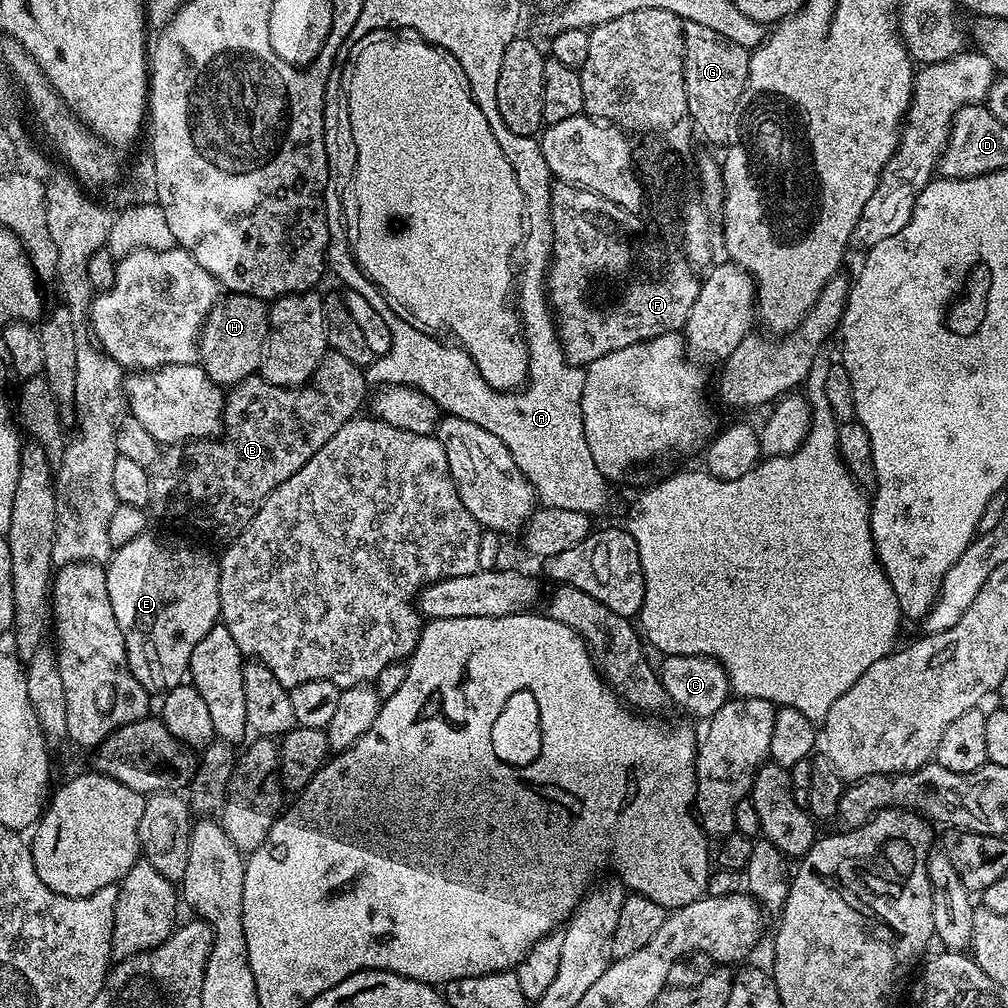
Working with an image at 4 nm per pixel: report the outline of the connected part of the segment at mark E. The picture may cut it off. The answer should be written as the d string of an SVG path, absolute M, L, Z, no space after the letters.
M145 534L134 538L134 542L126 542L126 546L115 549L106 564L106 590L110 590L110 606L114 606L114 618L118 622L118 630L122 630L122 638L126 642L126 658L134 678L142 682L142 686L150 694L163 694L174 686L182 683L188 676L188 663L190 654L194 654L194 646L210 634L210 630L218 623L220 615L220 566L217 557L211 556L208 552L203 552L200 548L187 548L184 544L179 544L176 540L159 540L153 534Z

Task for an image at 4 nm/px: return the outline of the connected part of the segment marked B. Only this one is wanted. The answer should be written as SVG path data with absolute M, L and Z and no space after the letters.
M335 354L325 356L311 380L298 388L274 386L270 382L266 382L264 377L259 374L247 376L240 384L231 385L231 387L227 389L224 398L224 423L219 437L210 440L194 440L179 446L172 446L163 453L162 463L159 465L155 475L152 476L152 485L150 486L151 515L155 517L155 519L157 516L158 519L165 520L168 524L185 524L190 531L197 532L198 535L205 536L208 540L231 542L238 539L246 530L246 526L250 526L254 514L258 514L262 502L266 502L268 495L282 482L286 482L286 478L290 478L295 472L302 470L302 466L306 466L306 462L310 462L310 458L314 458L314 454L318 454L318 450L322 450L322 446L326 446L326 442L330 442L330 438L334 438L334 434L338 434L338 430L342 430L342 426L346 426L346 422L350 422L354 419L357 413L359 413L356 411L358 411L363 404L365 407L366 397L369 395L368 391L370 392L370 385L366 379L365 369Z

